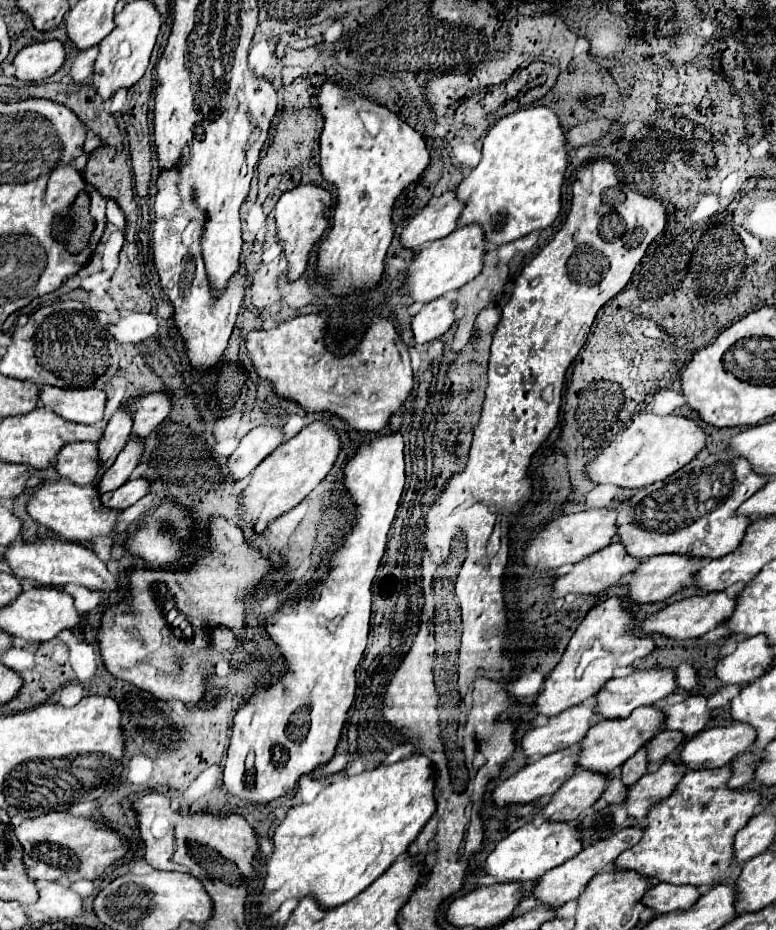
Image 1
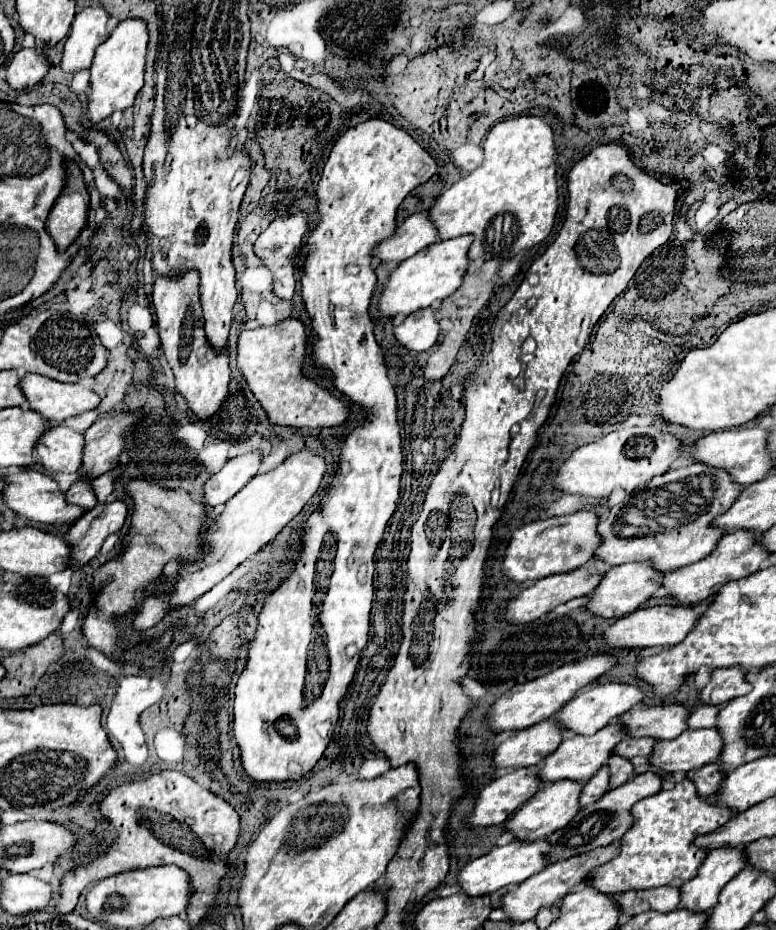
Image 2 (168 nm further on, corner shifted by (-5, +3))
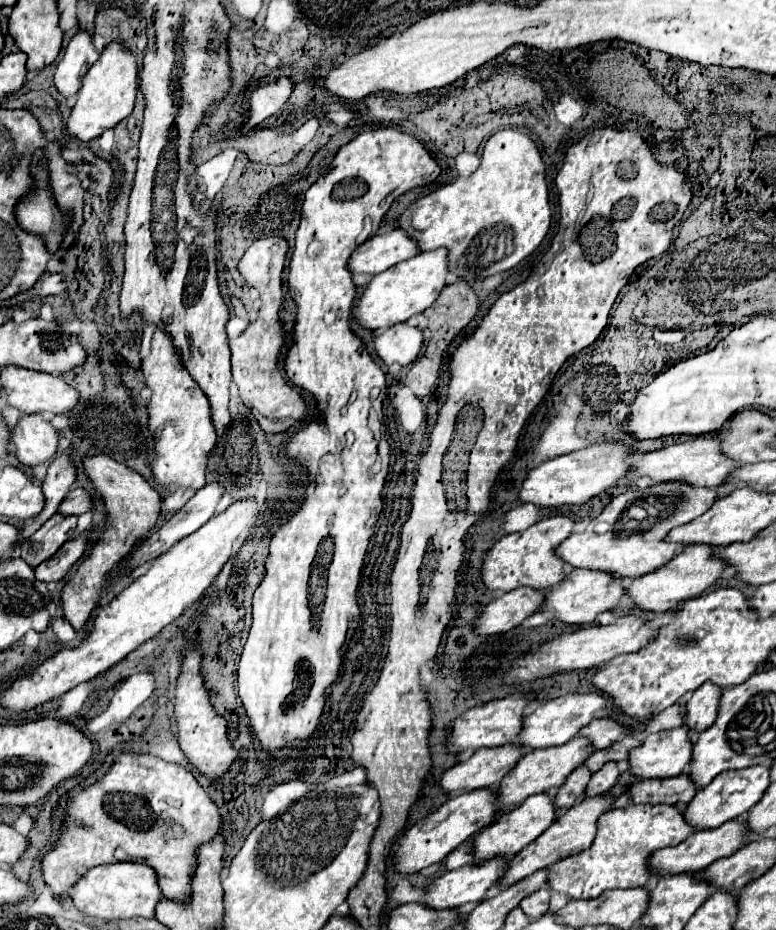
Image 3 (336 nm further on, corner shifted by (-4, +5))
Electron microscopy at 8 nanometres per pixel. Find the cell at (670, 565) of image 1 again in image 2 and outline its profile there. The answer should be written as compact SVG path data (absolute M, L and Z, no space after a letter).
M625 563L619 567L611 567L603 573L603 581L599 587L591 593L591 599L587 603L589 611L601 617L623 617L633 611L637 611L641 605L645 605L647 599L663 585L663 575L661 571L655 571L651 563Z

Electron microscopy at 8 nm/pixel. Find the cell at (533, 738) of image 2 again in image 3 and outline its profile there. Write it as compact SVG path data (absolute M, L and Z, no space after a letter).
M508 743L496 749L478 749L464 763L456 763L438 777L438 785L446 795L458 791L474 791L494 787L502 781L506 773L514 769L518 759L524 755L524 749Z

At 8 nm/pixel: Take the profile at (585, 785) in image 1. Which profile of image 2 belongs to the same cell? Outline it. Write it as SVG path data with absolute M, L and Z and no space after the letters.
M563 779L563 783L549 783L543 787L543 791L535 793L509 821L507 831L511 831L515 837L533 841L551 835L555 829L565 827L581 809L579 803L579 791L583 789L583 783L571 783L571 779Z

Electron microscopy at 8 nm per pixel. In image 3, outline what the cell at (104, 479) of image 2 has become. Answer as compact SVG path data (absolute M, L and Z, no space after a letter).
M76 487L74 491L70 491L64 497L64 501L60 503L60 507L58 507L58 511L62 511L66 517L68 515L76 515L78 517L78 515L82 515L82 513L86 513L90 509L92 509L92 499L90 499L88 491L80 489L80 487Z

